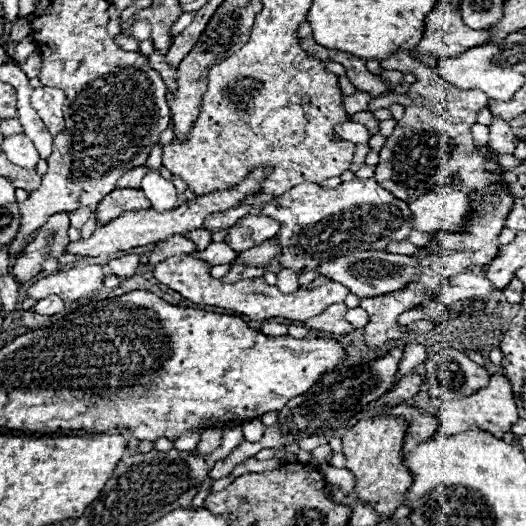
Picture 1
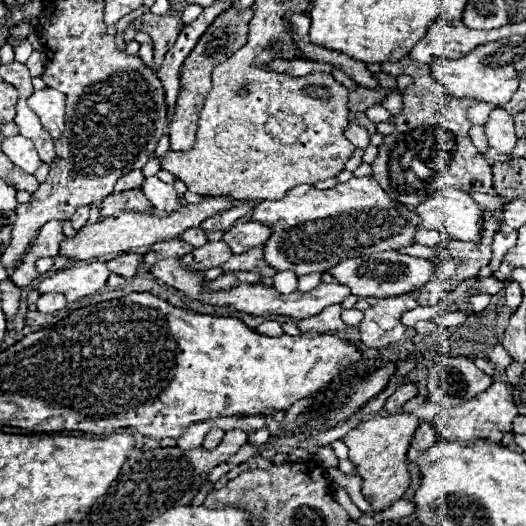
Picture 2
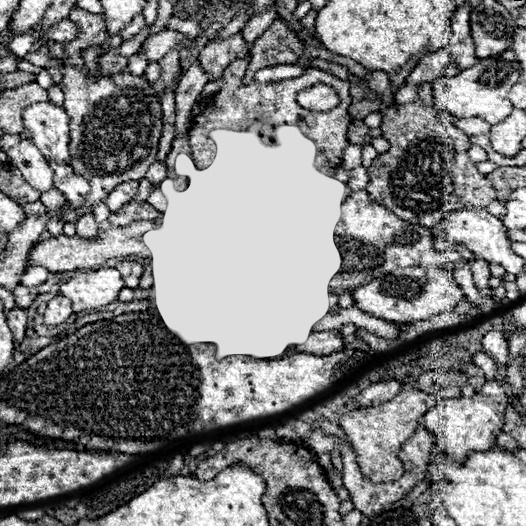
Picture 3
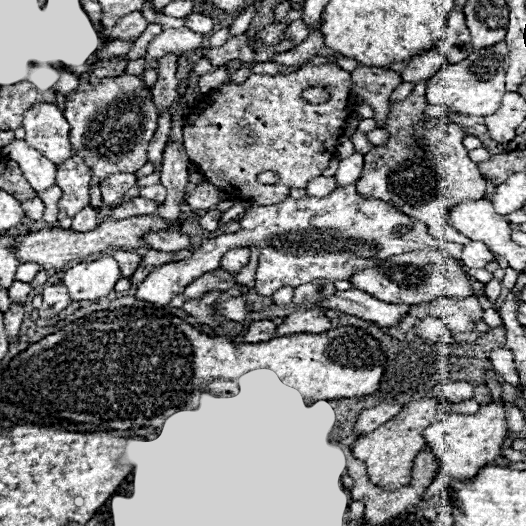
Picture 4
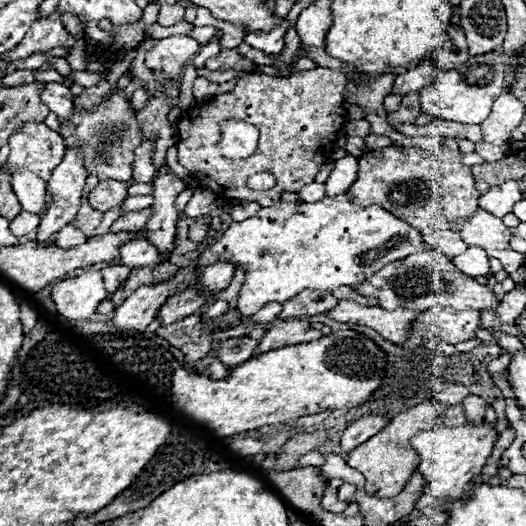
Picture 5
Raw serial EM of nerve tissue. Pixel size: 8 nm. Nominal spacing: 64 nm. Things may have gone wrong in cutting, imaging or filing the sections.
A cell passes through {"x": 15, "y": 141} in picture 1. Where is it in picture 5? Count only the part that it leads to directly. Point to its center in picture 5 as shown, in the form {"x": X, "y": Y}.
{"x": 29, "y": 187}

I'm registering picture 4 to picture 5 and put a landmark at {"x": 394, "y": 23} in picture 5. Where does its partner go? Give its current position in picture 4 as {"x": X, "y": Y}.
{"x": 397, "y": 19}

